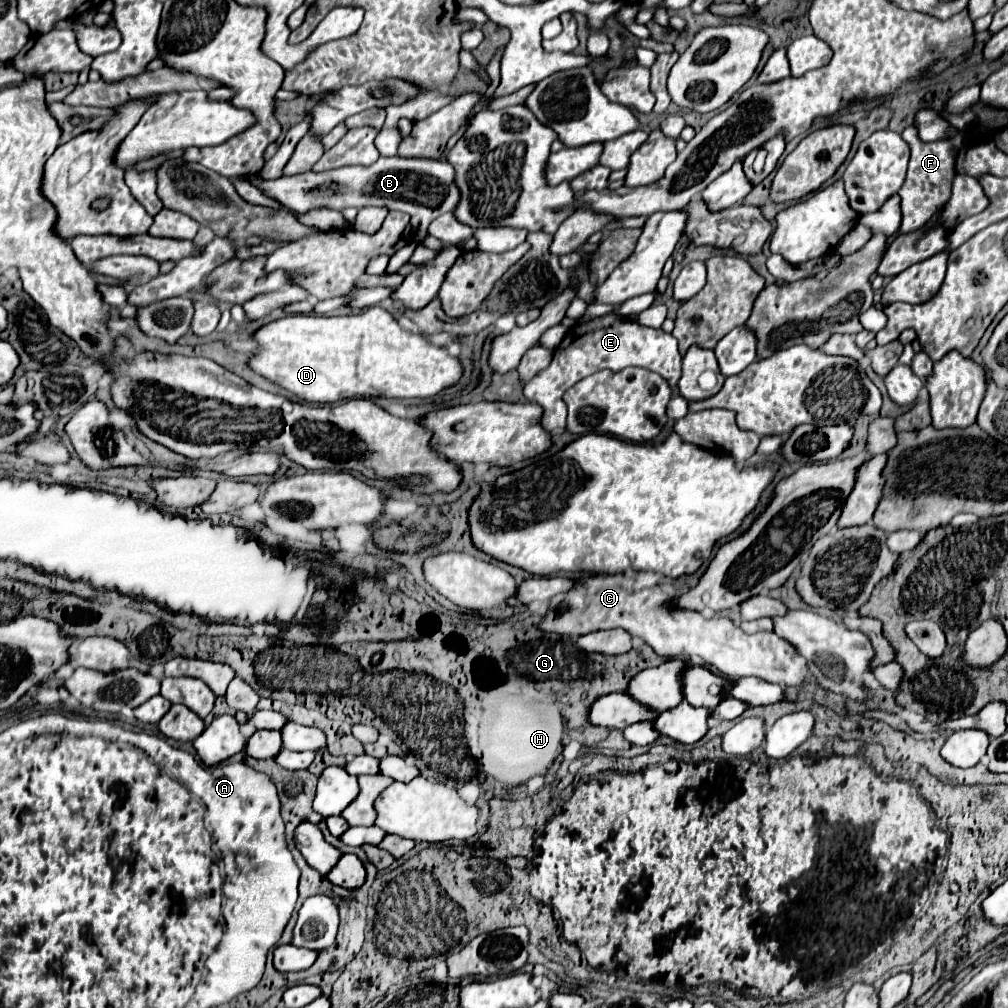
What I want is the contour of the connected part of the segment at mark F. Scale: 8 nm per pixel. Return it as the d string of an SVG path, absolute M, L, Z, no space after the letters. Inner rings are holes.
M908 125L902 131L902 139L910 147L910 165L908 165L906 183L898 193L902 197L902 225L898 229L898 235L906 235L906 233L914 233L914 231L922 229L932 219L932 215L942 211L942 207L948 203L950 191L952 191L952 181L956 177L954 151L966 143L964 133L956 133L952 137L940 139L940 141L924 143L918 137L916 125Z

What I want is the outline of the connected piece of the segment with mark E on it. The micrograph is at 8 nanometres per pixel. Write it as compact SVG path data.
M606 315L602 319L594 319L590 323L574 325L564 341L554 351L554 359L548 365L548 369L540 371L534 379L530 379L524 387L524 397L532 403L538 403L544 409L542 425L550 433L564 433L566 431L566 403L562 401L562 395L566 389L582 381L584 377L602 371L612 369L620 371L626 367L644 367L658 375L662 375L672 389L676 391L676 381L682 375L682 357L678 353L678 343L672 339L672 335L659 329L644 327L618 315Z

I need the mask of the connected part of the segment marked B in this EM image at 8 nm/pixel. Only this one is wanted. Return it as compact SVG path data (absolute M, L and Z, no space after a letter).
M400 155L380 157L370 167L354 165L354 167L340 167L340 169L330 169L330 171L322 171L322 173L308 171L308 173L290 175L290 177L284 175L280 179L272 179L272 181L266 181L266 179L260 179L260 177L252 175L252 177L248 177L248 181L252 185L256 185L266 197L276 199L278 203L282 203L282 207L290 209L292 213L306 213L306 211L316 209L316 207L330 207L330 209L342 211L346 207L362 209L362 207L370 207L370 205L376 205L376 207L384 207L386 205L390 211L404 211L404 213L410 215L412 235L414 235L414 239L418 243L426 237L428 225L436 217L444 215L448 211L454 211L456 203L460 201L460 191L458 191L456 181L454 181L454 167L450 163L440 161L440 159L408 159L408 157L400 157Z

